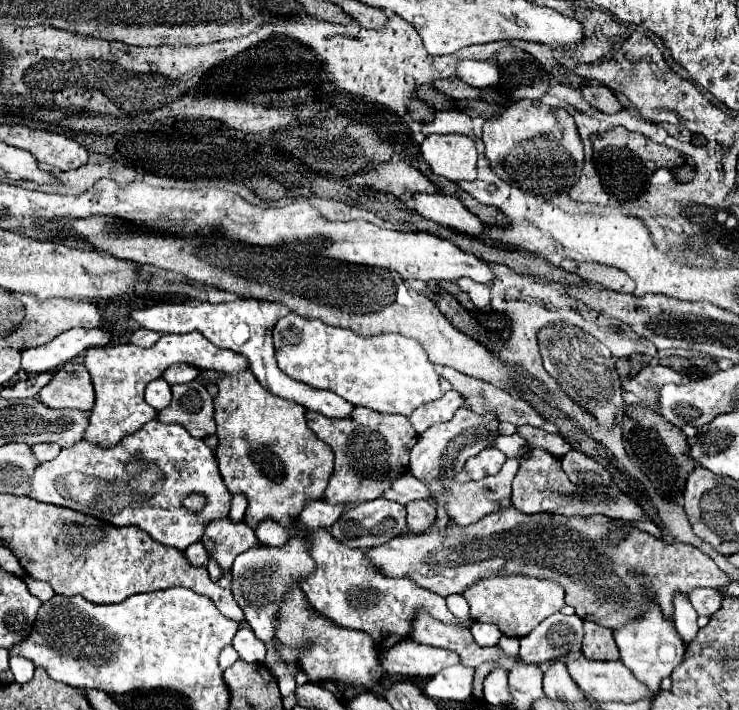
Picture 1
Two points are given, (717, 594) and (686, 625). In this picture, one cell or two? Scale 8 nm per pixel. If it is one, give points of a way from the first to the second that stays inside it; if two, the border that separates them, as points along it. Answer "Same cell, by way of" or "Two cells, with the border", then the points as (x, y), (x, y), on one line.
Two cells, with the border (688, 598), (688, 600), (691, 602), (691, 605), (695, 608), (695, 611), (697, 611), (697, 613), (700, 616)

